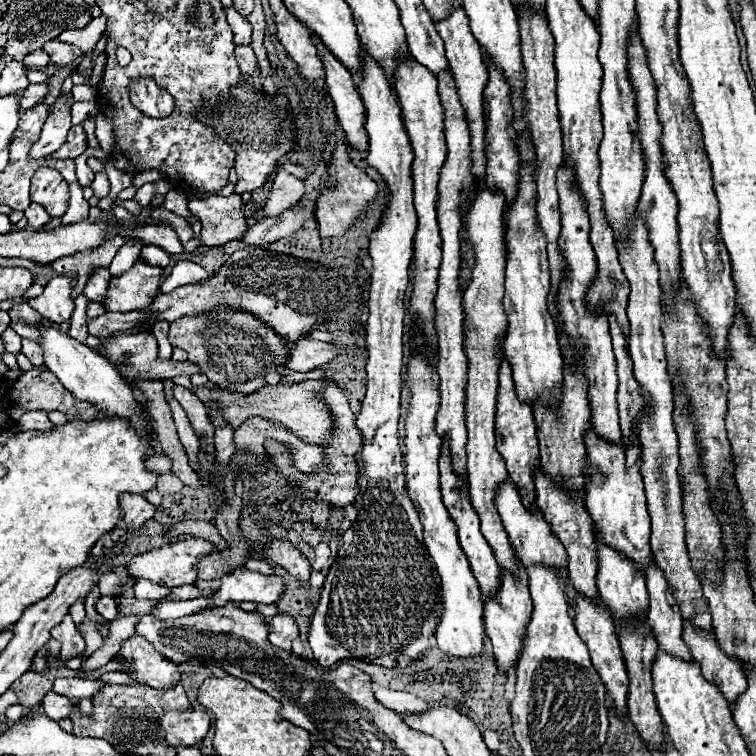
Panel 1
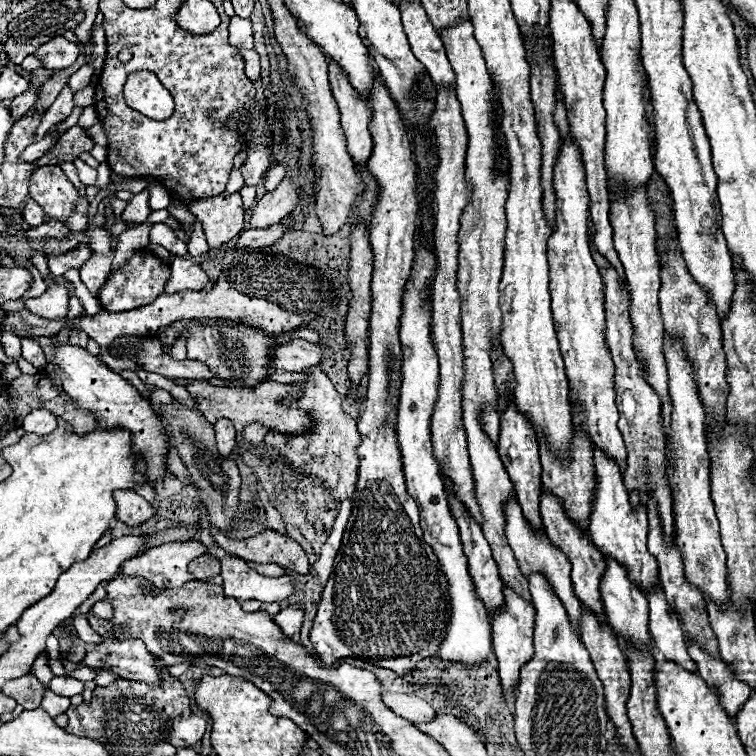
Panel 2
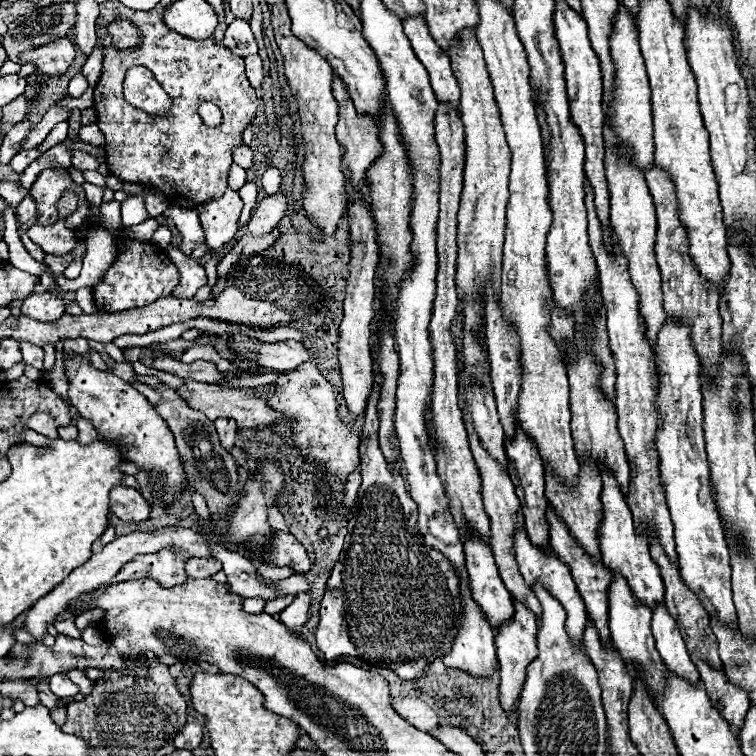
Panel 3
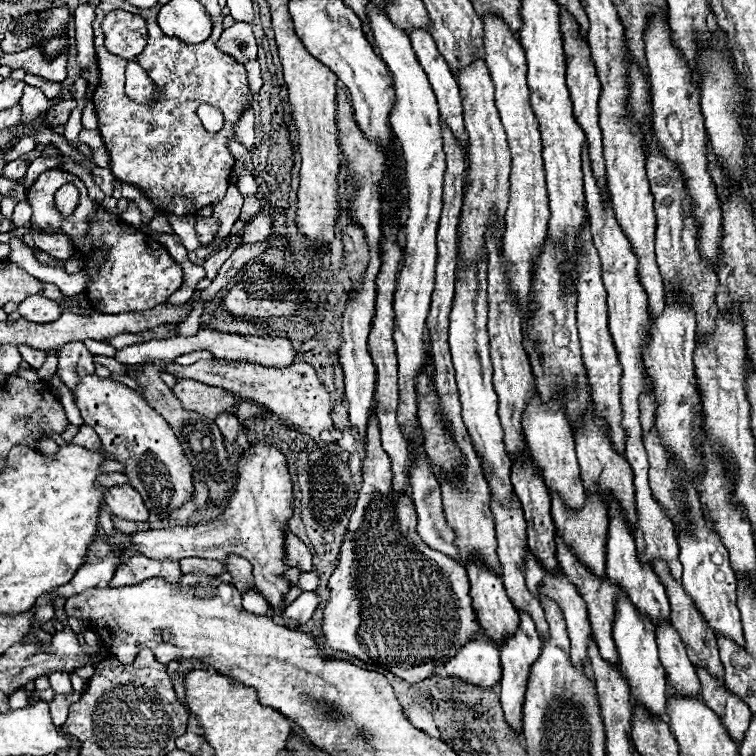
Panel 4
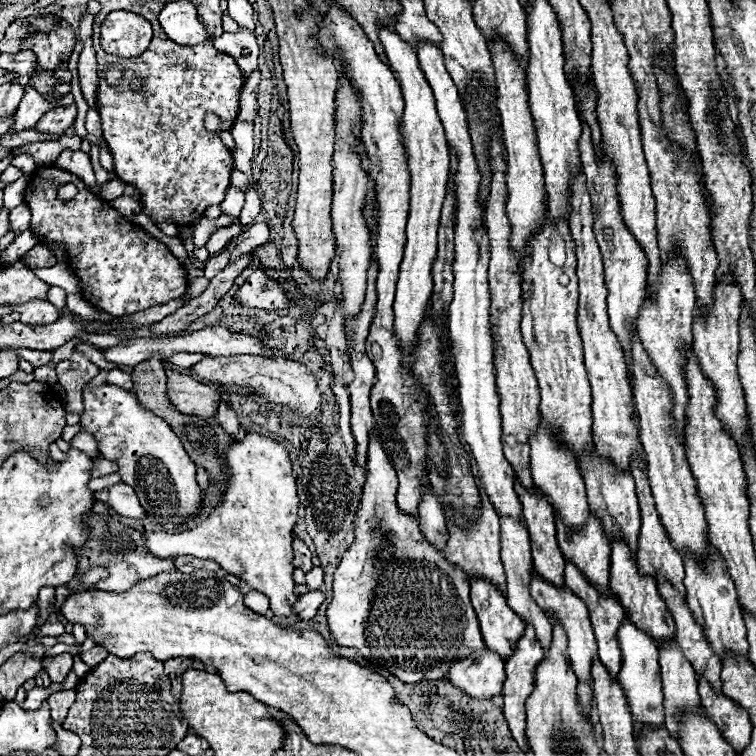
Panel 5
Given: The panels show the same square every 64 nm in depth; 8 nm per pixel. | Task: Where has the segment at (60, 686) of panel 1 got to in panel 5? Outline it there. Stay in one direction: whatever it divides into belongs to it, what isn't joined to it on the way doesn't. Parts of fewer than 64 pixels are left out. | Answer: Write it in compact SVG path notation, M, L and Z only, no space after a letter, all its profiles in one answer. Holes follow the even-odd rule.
M58 654L58 656L50 656L50 658L46 658L44 660L44 670L48 672L48 676L52 678L52 682L54 684L60 684L60 682L64 682L64 678L66 678L66 674L70 672L70 668L72 668L72 654Z

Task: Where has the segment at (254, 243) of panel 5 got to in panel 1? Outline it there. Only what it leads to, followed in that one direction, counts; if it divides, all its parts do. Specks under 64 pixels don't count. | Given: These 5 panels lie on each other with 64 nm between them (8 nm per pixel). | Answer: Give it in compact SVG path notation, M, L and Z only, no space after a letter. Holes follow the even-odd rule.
M280 170L272 190L266 194L264 204L258 206L256 212L256 220L266 220L266 218L274 218L280 216L282 212L286 212L286 208L292 208L304 194L304 180L288 174L286 170Z

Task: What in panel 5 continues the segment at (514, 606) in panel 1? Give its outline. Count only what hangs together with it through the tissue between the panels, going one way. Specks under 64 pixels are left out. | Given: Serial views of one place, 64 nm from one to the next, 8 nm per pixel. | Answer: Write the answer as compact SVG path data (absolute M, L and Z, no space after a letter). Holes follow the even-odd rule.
M526 626L526 632L524 636L518 640L518 646L514 650L514 654L506 660L506 682L504 682L504 716L506 716L506 722L510 726L510 732L514 736L514 740L518 742L518 746L524 750L524 752L530 752L530 746L528 746L528 740L526 740L526 700L530 696L530 692L534 690L534 668L542 662L542 648L536 640L536 634L534 634L534 628L532 626Z

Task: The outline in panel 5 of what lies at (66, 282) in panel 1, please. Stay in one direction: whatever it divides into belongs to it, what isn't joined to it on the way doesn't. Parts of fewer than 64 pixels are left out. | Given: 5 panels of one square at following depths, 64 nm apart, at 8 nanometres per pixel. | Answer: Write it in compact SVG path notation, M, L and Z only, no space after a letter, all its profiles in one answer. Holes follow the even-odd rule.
M32 300L28 304L20 304L14 308L16 312L22 314L20 322L22 324L34 324L34 326L46 326L46 324L54 324L54 320L58 320L58 310L44 300Z

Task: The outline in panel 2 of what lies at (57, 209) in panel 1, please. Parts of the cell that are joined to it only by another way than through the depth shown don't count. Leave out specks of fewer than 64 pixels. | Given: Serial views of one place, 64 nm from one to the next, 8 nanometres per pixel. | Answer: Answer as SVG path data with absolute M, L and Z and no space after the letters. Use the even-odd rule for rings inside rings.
M44 166L30 178L30 198L42 206L46 222L66 222L74 208L74 200L78 200L78 190L70 184L60 166Z

